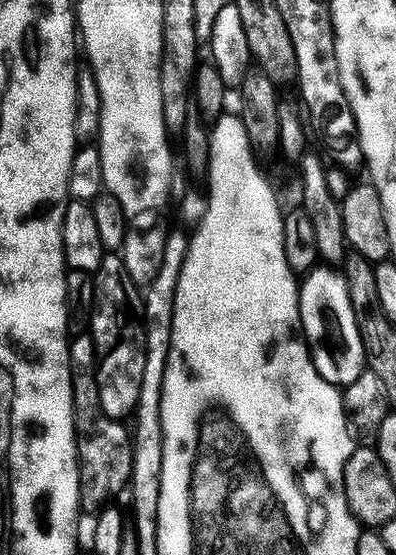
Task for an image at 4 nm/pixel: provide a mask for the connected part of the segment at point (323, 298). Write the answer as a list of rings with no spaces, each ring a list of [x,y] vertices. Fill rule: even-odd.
[[[320,264],[307,271],[299,283],[300,328],[308,351],[312,353],[318,376],[338,388],[354,384],[366,368],[362,340],[358,336],[358,324],[354,320],[354,308],[350,308],[350,292],[339,269]]]

